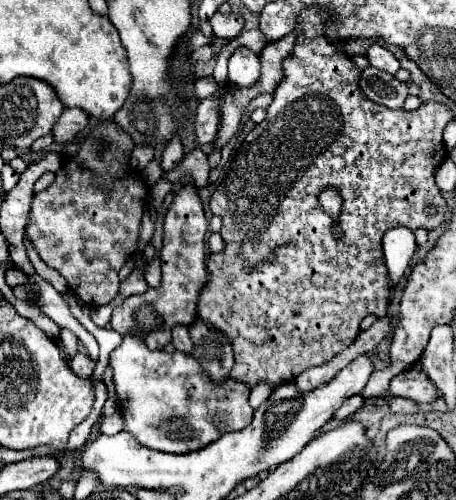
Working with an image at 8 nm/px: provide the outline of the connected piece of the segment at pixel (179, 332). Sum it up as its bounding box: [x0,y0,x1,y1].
[172,326,192,354]

